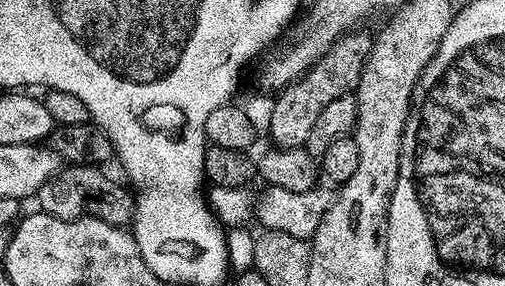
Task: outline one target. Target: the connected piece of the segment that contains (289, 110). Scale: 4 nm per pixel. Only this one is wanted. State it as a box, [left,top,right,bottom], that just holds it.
[268,30,374,148]

